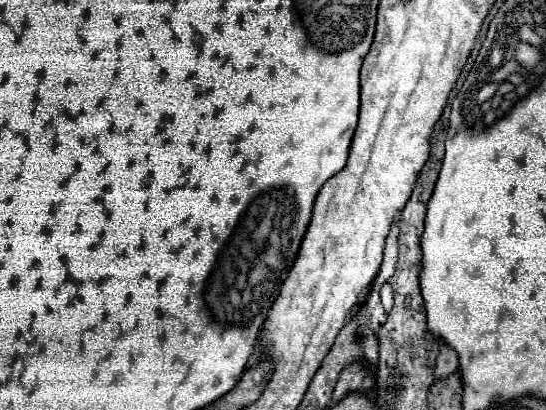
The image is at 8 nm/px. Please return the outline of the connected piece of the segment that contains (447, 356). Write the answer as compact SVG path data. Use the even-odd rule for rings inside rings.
M447 343L441 345L441 353L437 357L437 367L435 367L435 377L437 379L445 379L449 377L449 373L455 373L459 365L459 357L455 355L455 349L449 349Z

